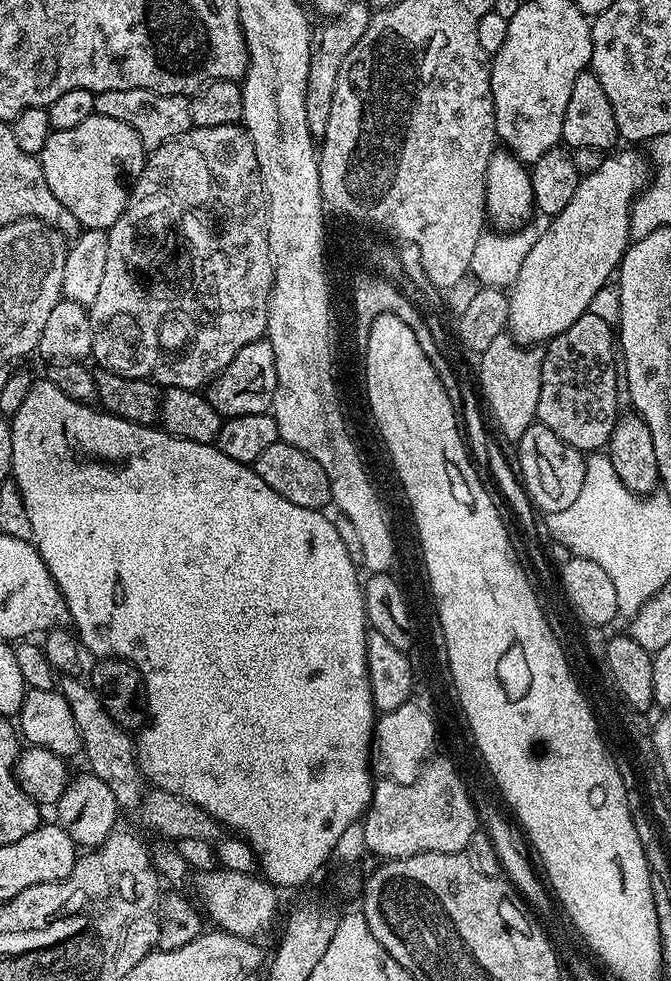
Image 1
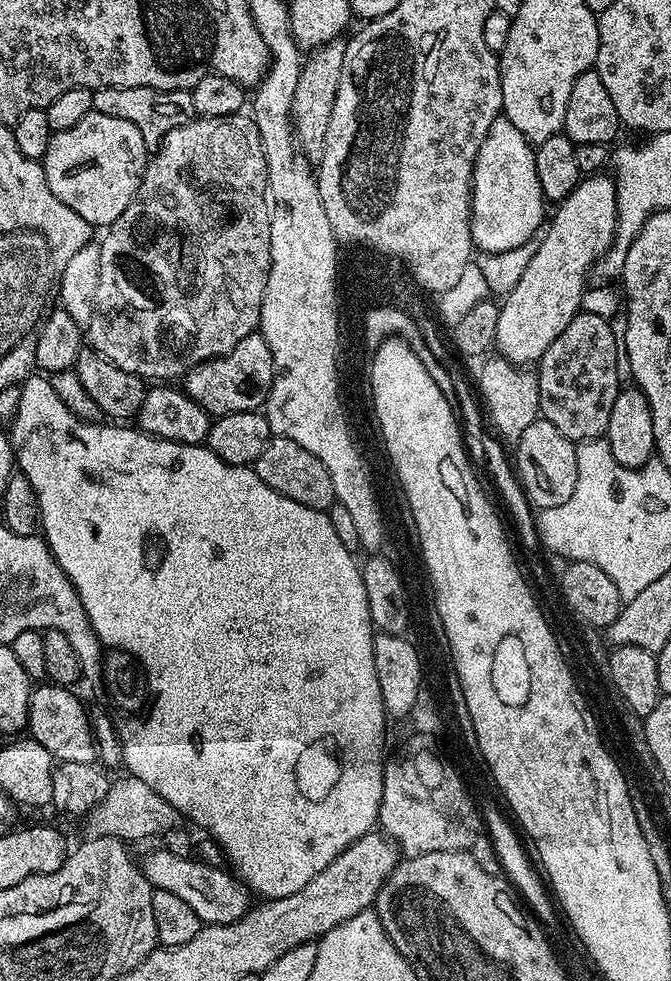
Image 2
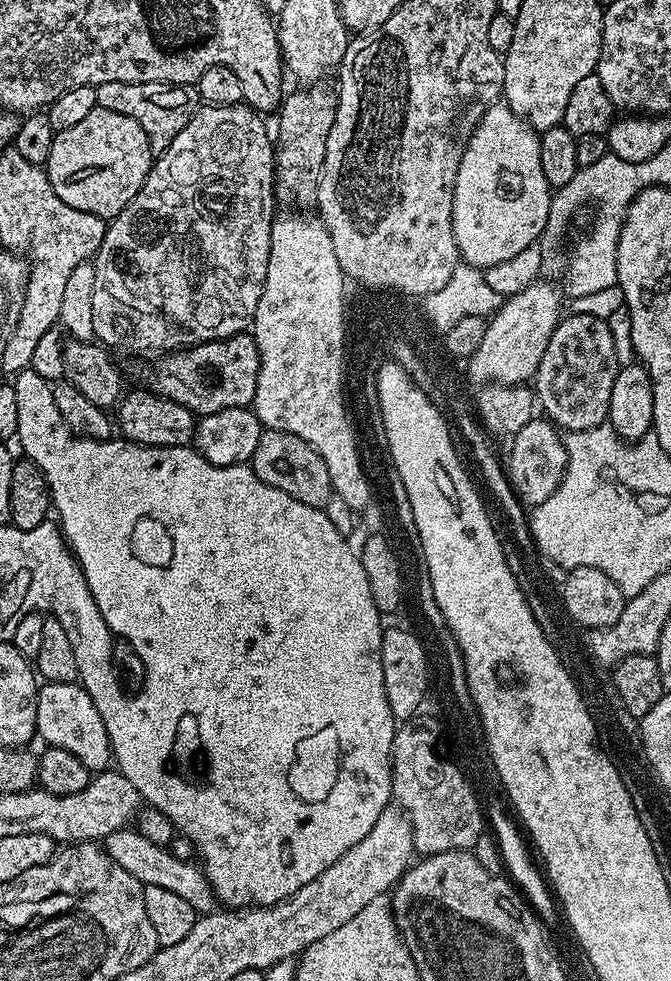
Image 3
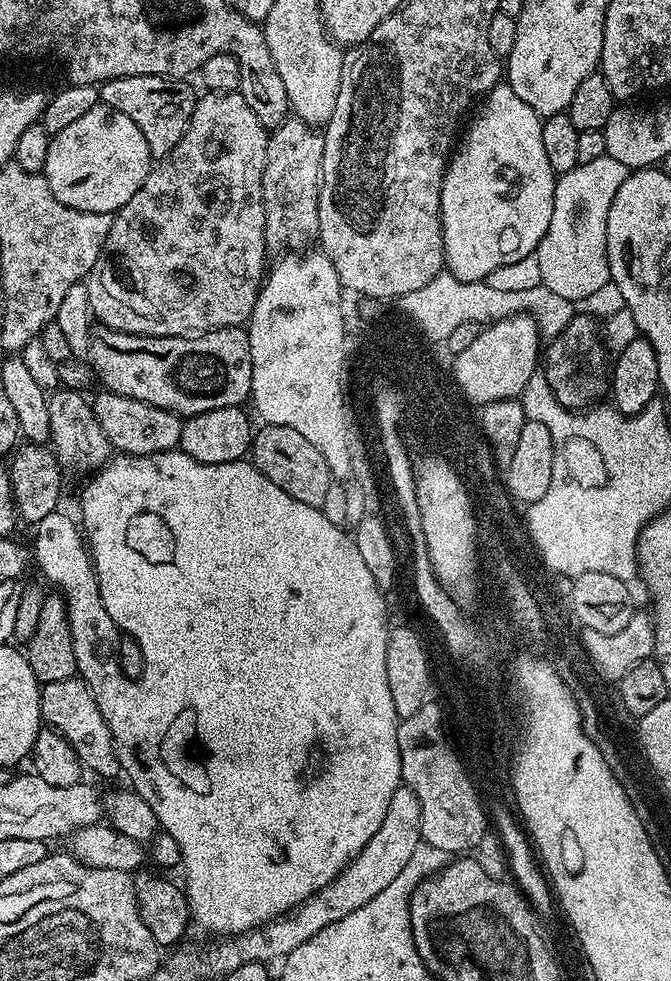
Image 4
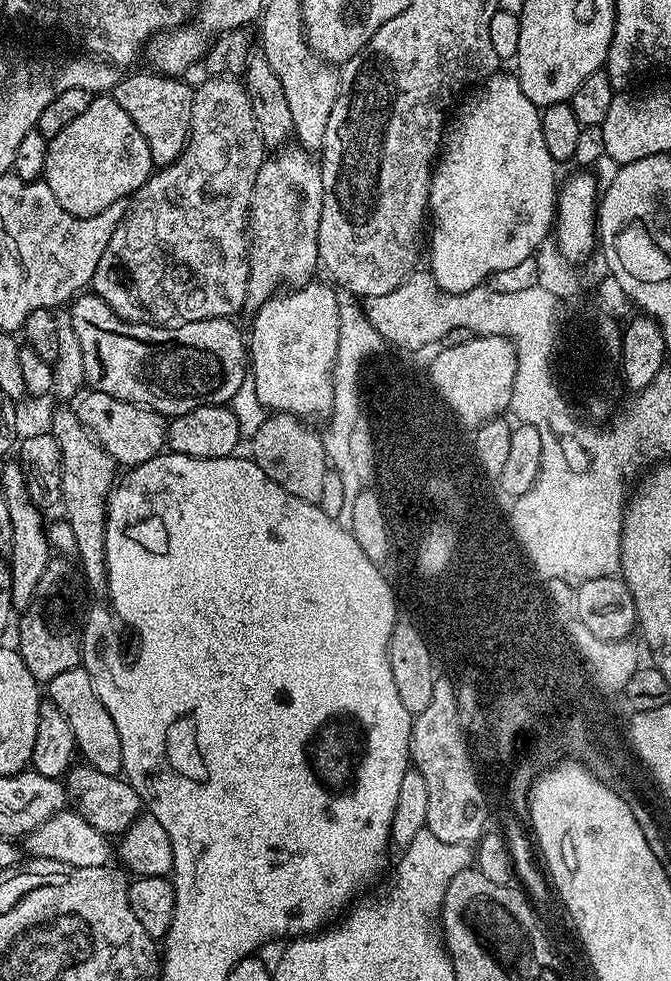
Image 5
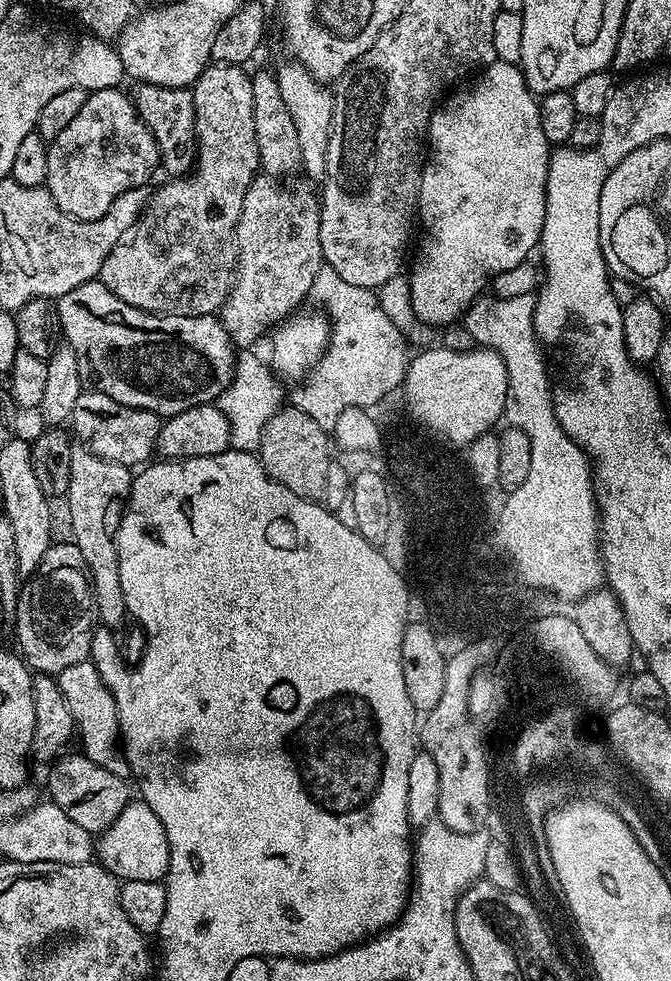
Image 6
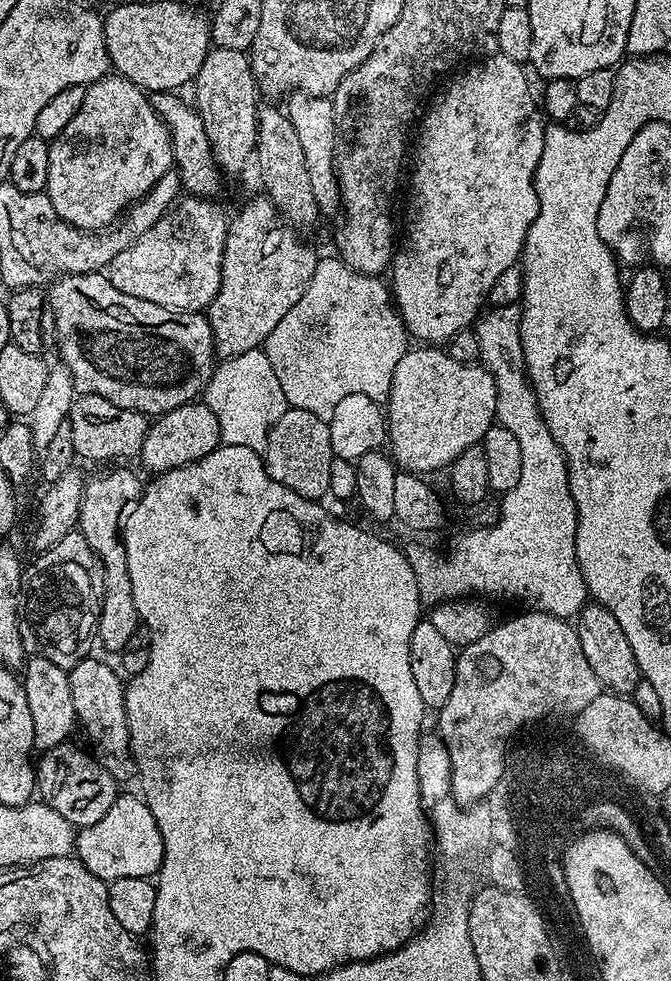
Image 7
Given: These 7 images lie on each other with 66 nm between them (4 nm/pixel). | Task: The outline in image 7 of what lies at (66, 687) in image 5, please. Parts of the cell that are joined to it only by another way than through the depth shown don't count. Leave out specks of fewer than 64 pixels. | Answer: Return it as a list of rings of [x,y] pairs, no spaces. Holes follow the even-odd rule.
[[[80,660],[68,672],[70,694],[74,697],[74,710],[79,727],[84,728],[92,743],[91,755],[117,782],[133,779],[136,776],[136,759],[132,757],[130,730],[126,718],[125,681],[104,660]]]

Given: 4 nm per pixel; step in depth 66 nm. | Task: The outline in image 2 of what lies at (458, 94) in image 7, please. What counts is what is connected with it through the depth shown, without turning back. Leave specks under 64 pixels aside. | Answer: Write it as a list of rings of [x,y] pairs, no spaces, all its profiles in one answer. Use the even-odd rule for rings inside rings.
[[[503,118],[495,120],[476,155],[472,171],[472,243],[481,253],[509,252],[520,247],[541,231],[546,220],[546,201],[542,186],[538,186],[536,153],[533,145],[514,124]]]

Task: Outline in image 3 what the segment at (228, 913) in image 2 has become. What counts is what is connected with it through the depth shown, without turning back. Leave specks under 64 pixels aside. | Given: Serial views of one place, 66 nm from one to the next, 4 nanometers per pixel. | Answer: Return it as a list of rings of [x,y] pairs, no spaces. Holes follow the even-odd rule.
[[[129,826],[105,837],[102,847],[110,858],[114,858],[114,862],[118,862],[118,866],[122,866],[122,870],[130,870],[140,884],[163,886],[179,894],[181,898],[186,898],[186,902],[190,902],[190,906],[194,906],[198,914],[207,914],[217,907],[217,898],[199,863],[176,857],[165,845],[150,842],[150,838],[143,836],[135,827]]]

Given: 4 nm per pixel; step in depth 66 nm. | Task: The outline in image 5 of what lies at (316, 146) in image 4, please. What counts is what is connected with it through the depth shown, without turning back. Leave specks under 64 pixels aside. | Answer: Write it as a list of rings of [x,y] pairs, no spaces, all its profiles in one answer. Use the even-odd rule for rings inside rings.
[[[284,146],[262,162],[258,178],[254,178],[252,205],[248,211],[249,309],[260,309],[281,290],[298,288],[315,277],[312,275],[316,268],[318,272],[320,264],[318,222],[322,218],[323,193],[319,159],[307,148]]]

